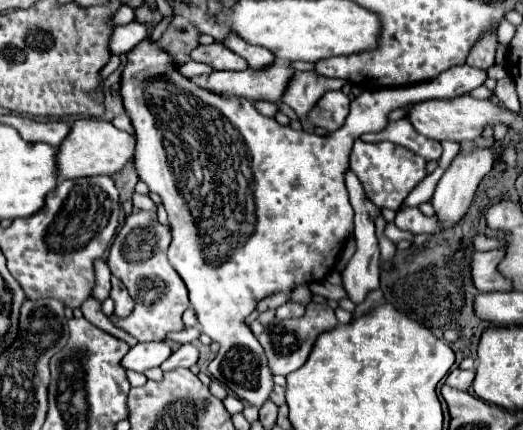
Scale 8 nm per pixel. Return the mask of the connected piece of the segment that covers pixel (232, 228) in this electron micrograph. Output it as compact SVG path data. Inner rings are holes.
M153 38L141 40L131 52L127 52L127 64L121 74L121 96L137 138L133 166L139 180L163 200L173 234L167 252L169 264L189 290L189 302L197 314L201 330L221 344L209 364L209 374L219 380L219 384L231 388L239 398L253 406L263 406L263 402L269 400L273 374L267 366L261 344L245 326L245 318L255 310L259 300L277 292L291 294L299 284L321 282L327 272L335 268L337 254L353 232L353 208L343 178L355 138L387 128L389 112L403 104L463 96L479 88L485 78L485 70L463 64L449 68L431 82L405 88L365 90L351 102L345 126L321 138L317 134L305 134L303 130L297 132L289 126L277 124L275 118L259 114L245 98L221 96L193 84L177 70L175 58L159 48Z

